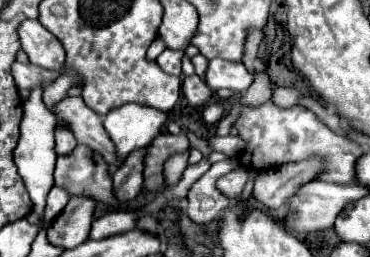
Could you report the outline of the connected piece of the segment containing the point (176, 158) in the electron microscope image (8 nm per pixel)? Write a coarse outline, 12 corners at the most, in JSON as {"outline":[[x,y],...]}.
{"outline":[[187,153],[165,163],[167,185],[175,183],[187,167]]}

